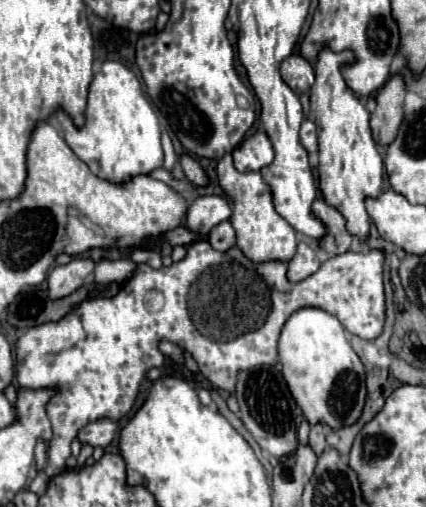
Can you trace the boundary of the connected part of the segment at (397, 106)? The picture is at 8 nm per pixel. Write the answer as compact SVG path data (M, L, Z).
M393 75L389 81L379 89L377 95L377 107L371 115L371 127L373 137L381 145L389 145L399 129L399 123L403 119L403 103L405 103L407 87L403 81L403 75Z

